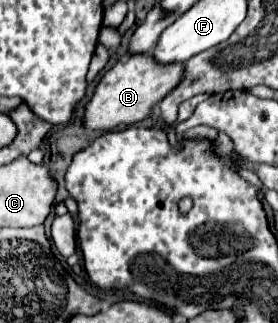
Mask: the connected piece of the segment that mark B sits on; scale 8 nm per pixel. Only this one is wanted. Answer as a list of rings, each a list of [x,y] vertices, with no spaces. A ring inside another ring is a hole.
[[[135,53],[129,55],[127,61],[117,61],[99,81],[95,87],[93,99],[85,107],[85,127],[89,129],[115,129],[115,127],[125,127],[137,121],[143,121],[149,117],[153,105],[161,103],[183,79],[185,65],[183,63],[157,63],[153,55],[145,53]]]

